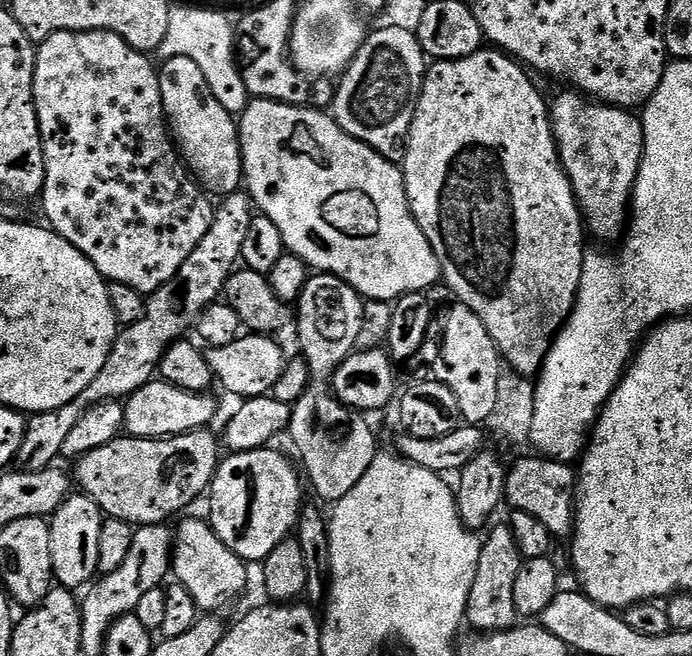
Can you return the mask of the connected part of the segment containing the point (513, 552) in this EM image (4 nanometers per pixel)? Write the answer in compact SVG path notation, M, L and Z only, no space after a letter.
M507 523L500 524L487 537L483 537L480 545L480 557L478 558L478 574L474 578L474 586L470 590L468 599L467 623L473 624L473 629L484 632L502 632L506 628L517 627L518 617L514 606L514 578L518 578L518 570L522 563L522 555L518 542L514 538L511 527Z

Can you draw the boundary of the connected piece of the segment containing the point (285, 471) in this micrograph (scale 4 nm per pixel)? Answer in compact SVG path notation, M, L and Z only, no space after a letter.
M268 447L225 455L212 479L212 529L225 546L245 562L263 562L282 541L297 531L302 507L306 503L300 476L281 452Z

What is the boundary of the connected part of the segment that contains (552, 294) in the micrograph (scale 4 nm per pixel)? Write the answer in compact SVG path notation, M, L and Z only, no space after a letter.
M481 50L470 54L461 60L437 60L424 75L424 85L416 103L416 113L408 131L406 147L403 149L404 185L412 213L420 224L420 229L432 243L432 247L440 250L444 247L443 255L452 259L452 264L464 275L464 280L476 293L466 300L468 307L473 308L482 318L486 330L494 338L496 347L502 353L502 360L511 371L517 375L532 378L544 367L544 359L552 349L556 333L568 321L572 309L576 307L576 295L582 282L584 269L584 232L586 236L586 221L580 211L580 203L572 189L572 183L564 173L564 163L560 161L560 151L556 148L556 136L552 132L552 117L549 105L544 104L536 84L527 76L529 73L513 57L500 50Z

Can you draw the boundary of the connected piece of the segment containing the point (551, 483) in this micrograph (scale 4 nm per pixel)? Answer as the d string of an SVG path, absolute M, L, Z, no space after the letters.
M524 456L507 469L508 481L504 491L507 503L517 512L529 512L550 530L553 537L573 535L576 527L576 502L578 499L578 472L572 464L550 460L546 456Z

